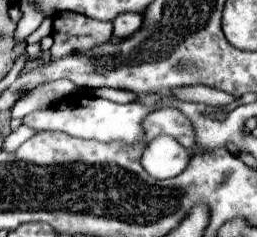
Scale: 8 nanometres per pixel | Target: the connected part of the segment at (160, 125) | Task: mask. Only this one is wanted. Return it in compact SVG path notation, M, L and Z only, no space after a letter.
M160 109L160 111L152 111L144 121L144 135L146 141L150 141L152 137L166 133L170 137L176 137L184 147L188 149L196 149L196 133L194 127L190 123L190 119L186 119L178 109Z

